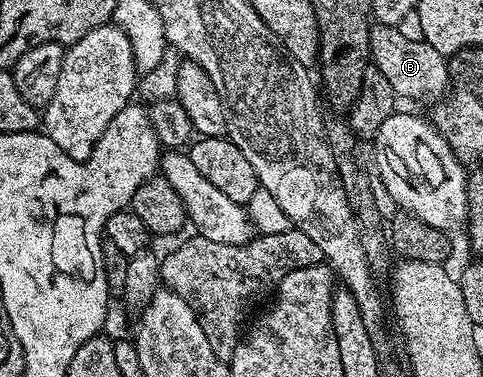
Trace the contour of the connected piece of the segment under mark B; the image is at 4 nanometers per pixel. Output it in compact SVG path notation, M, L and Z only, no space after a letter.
M374 24L370 27L370 60L392 84L399 99L415 98L418 102L434 102L447 97L450 89L450 66L447 59L427 42L408 40L397 26Z

